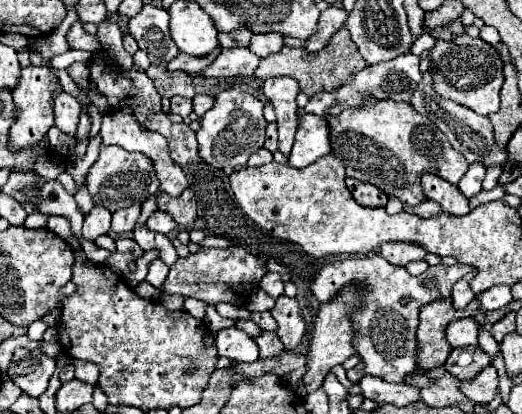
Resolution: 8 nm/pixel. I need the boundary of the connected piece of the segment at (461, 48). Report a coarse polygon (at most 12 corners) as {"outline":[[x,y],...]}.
{"outline":[[481,38],[437,40],[439,96],[499,112],[503,62]]}

